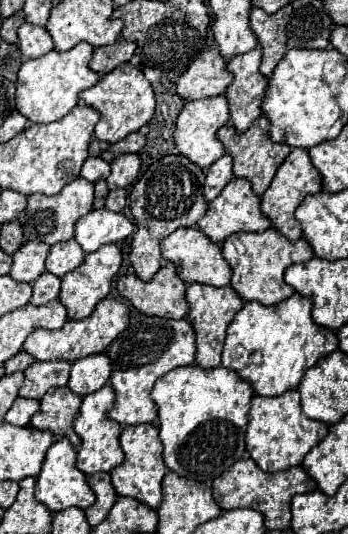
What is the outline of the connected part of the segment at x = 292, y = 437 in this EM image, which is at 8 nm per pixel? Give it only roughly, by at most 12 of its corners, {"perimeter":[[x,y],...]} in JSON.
{"perimeter":[[298,391],[256,395],[246,451],[262,471],[286,471],[328,433],[308,421]]}

